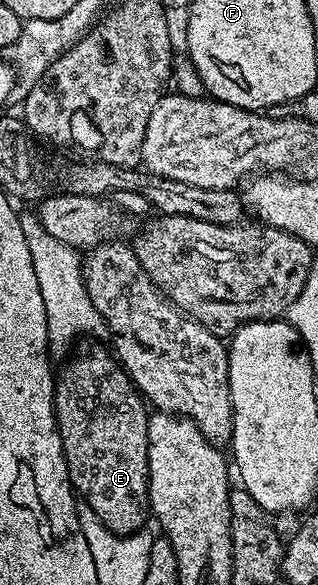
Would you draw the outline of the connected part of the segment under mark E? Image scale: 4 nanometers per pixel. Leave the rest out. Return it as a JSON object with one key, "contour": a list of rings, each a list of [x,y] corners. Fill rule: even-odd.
{"contour":[[[90,347],[72,358],[57,376],[56,424],[63,441],[68,477],[73,490],[95,511],[114,533],[131,535],[150,513],[148,502],[148,418],[149,410],[126,369],[100,347]]]}

